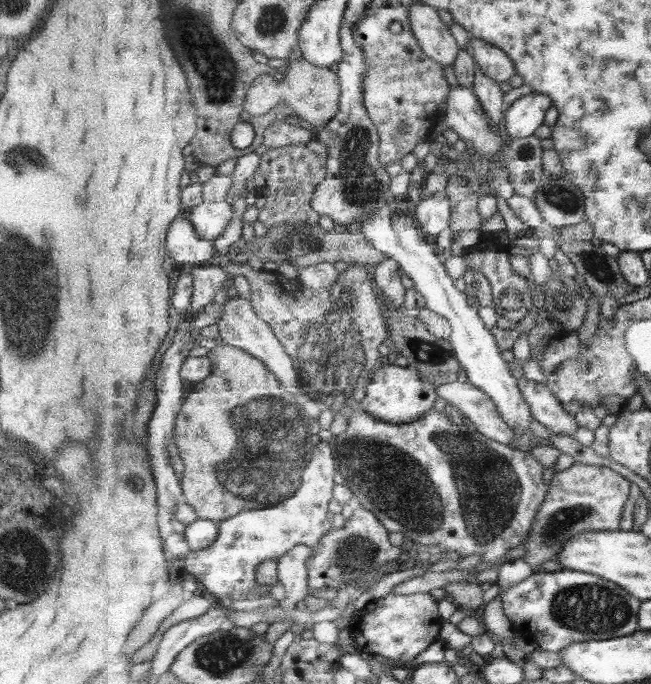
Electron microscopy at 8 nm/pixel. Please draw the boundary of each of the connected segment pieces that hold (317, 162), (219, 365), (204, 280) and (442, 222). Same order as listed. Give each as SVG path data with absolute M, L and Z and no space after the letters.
M317 137L303 146L269 149L262 154L261 164L255 172L256 195L267 202L258 221L267 229L277 224L319 224L319 214L313 209L313 196L327 179L329 152Z
M221 342L207 355L213 363L212 376L195 384L197 390L185 397L184 406L176 416L174 442L187 464L182 479L184 502L195 507L200 519L220 523L243 511L275 507L299 492L303 470L311 462L314 447L321 442L317 434L309 432L311 420L318 420L321 405L283 388L261 359L242 348Z
M225 262L219 264L203 264L190 268L194 277L194 294L192 296L191 312L199 314L203 309L214 301L227 280L224 268Z
M446 189L435 191L416 206L415 220L433 242L436 234L443 232L451 225L451 200Z

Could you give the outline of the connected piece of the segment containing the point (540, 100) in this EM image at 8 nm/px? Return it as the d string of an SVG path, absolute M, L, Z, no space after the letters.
M532 91L521 96L507 107L504 129L513 139L530 138L545 124L547 111L553 106L553 99L546 94Z

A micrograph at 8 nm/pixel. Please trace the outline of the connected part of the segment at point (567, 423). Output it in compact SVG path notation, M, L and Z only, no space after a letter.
M525 376L518 379L518 385L532 408L534 420L557 435L573 435L579 430L581 426L576 416L568 412L549 385L526 379Z

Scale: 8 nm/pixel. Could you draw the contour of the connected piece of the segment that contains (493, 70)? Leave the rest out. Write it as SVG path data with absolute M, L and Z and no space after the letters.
M475 36L470 37L468 46L478 66L489 78L499 83L507 82L517 73L513 59L498 46Z

